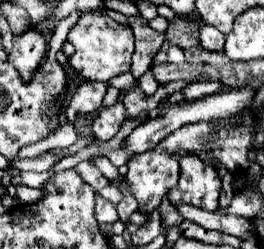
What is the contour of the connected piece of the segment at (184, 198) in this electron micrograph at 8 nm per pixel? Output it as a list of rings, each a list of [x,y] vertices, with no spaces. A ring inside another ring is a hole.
[[[197,156],[181,158],[181,176],[175,188],[167,192],[169,202],[187,202],[207,212],[219,208],[221,196],[221,178],[217,170],[209,164],[203,164]]]

